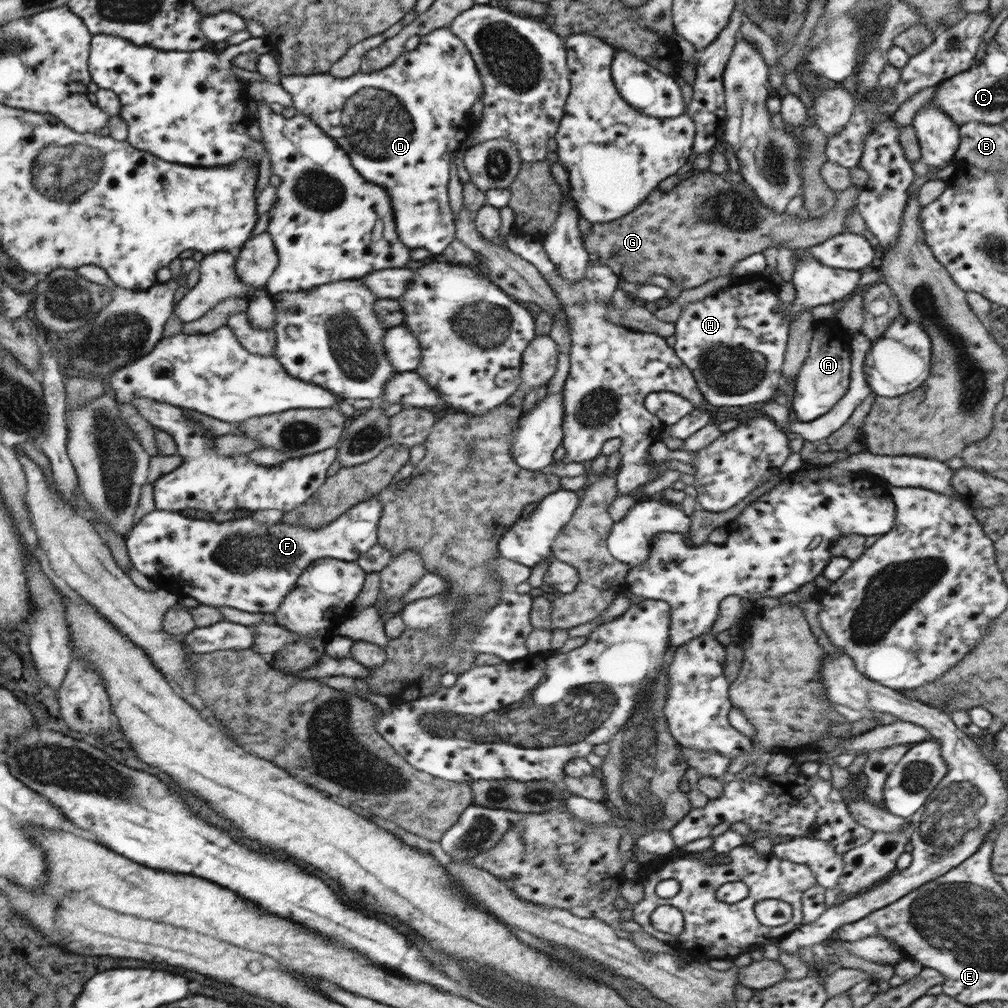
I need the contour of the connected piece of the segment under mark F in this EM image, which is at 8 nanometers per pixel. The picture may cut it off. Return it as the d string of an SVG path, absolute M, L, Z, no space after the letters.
M379 494L349 508L336 520L322 528L303 528L284 524L258 522L251 518L232 519L217 523L213 519L195 519L179 512L155 509L144 515L125 538L133 567L150 578L160 588L180 587L190 591L200 604L231 606L236 610L268 614L274 612L301 572L315 560L332 558L346 562L357 561L361 554L377 543L377 530L383 506Z

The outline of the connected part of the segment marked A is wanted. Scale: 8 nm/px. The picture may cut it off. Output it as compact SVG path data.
M816 320L808 358L795 376L795 393L792 415L795 420L810 422L826 414L849 389L851 381L850 335L834 320Z

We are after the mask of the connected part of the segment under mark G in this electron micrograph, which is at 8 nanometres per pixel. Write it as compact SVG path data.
M730 170L726 171L723 174L713 174L710 171L701 172L698 176L692 176L687 180L681 180L680 183L670 192L662 192L659 188L654 190L642 205L638 206L632 213L628 215L624 215L621 219L618 218L608 223L596 223L592 225L591 232L588 235L581 234L581 239L583 240L582 244L584 248L589 252L589 257L591 258L593 263L598 263L600 265L608 265L616 276L620 280L624 280L627 282L634 282L637 285L642 284L648 277L652 275L662 275L665 277L670 277L672 280L675 280L675 283L682 289L696 288L696 286L700 286L708 280L712 280L713 278L718 278L718 276L726 276L731 275L731 270L739 260L746 258L754 253L762 253L768 248L780 248L786 247L793 250L800 249L810 249L811 247L817 246L818 244L824 243L827 239L830 239L834 236L843 234L847 232L846 228L846 219L848 213L850 213L850 209L854 207L854 202L857 201L857 197L859 196L860 187L853 185L850 188L846 188L846 190L838 193L838 198L836 200L836 204L834 204L834 208L828 212L828 214L822 215L817 219L806 219L805 221L801 221L799 218L795 218L795 216L789 216L786 212L778 215L772 211L772 209L764 207L760 200L757 197L754 197L752 192L750 191L751 187L748 183L745 182L745 179L740 174L740 172L732 172Z

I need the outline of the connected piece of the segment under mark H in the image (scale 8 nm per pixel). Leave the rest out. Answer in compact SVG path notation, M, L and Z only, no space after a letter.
M770 282L739 283L720 289L699 302L686 304L674 323L676 356L690 369L703 399L712 406L746 406L770 402L783 384L781 368L787 349L790 323L796 314L782 312L777 288Z

